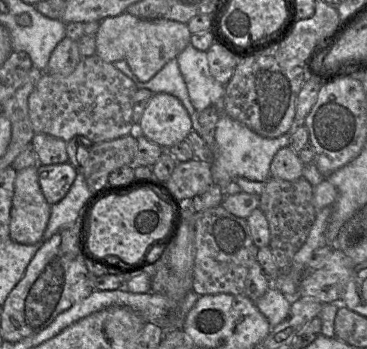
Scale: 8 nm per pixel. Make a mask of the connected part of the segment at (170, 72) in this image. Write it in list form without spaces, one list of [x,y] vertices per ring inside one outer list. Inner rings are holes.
[[[177,58],[170,60],[150,81],[142,83],[134,75],[129,64],[125,60],[114,63],[115,67],[130,78],[138,89],[147,89],[152,93],[167,93],[178,98],[186,108],[193,130],[197,132],[211,147],[214,154],[214,132],[205,130],[199,122],[199,113],[193,106],[186,83],[180,72]]]

